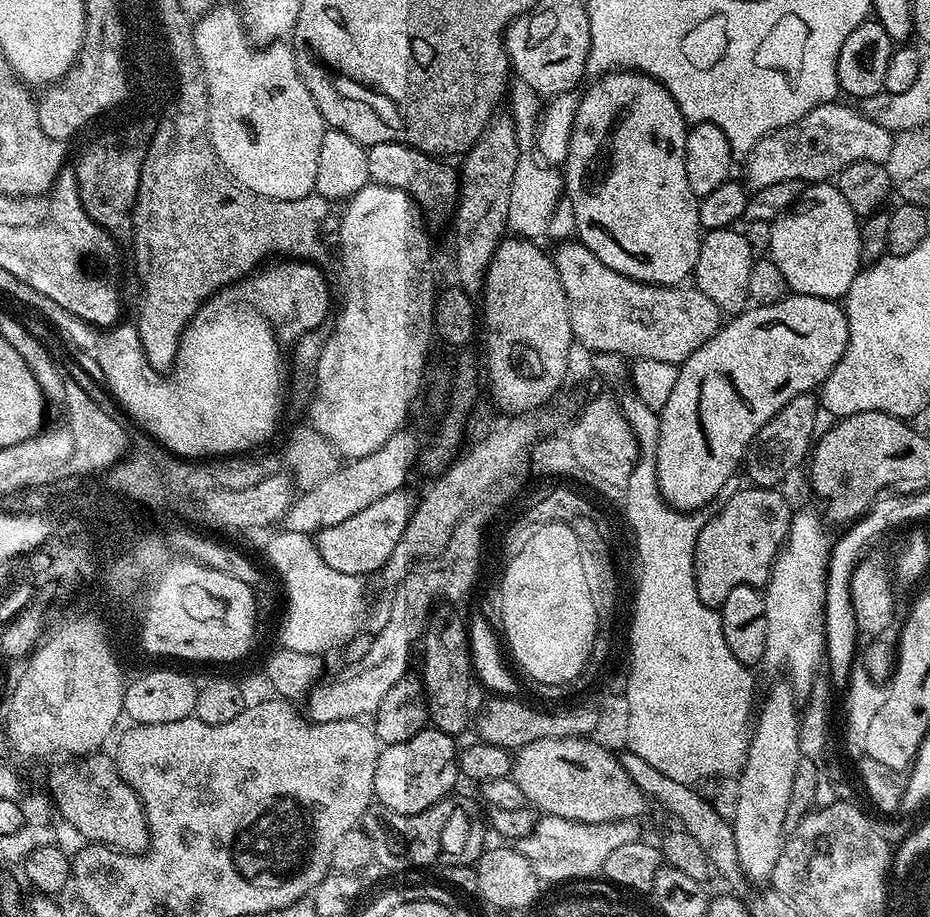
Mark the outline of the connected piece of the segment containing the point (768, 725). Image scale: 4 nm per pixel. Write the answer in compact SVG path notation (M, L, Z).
M781 682L776 684L768 693L764 696L764 705L759 705L758 708L758 719L755 721L754 727L750 732L750 739L748 742L748 757L746 758L746 766L739 769L738 776L740 776L740 785L736 788L736 809L730 812L730 823L734 830L734 843L738 846L738 862L742 866L745 876L748 877L749 881L756 882L756 880L764 880L760 882L768 882L772 879L772 871L774 870L774 862L778 862L780 857L780 851L784 848L784 842L786 839L786 833L782 826L782 818L786 818L786 806L790 806L790 790L794 786L794 770L798 770L798 762L801 760L799 750L799 728L801 720L801 709L797 706L798 697L792 690L792 685L787 682Z

